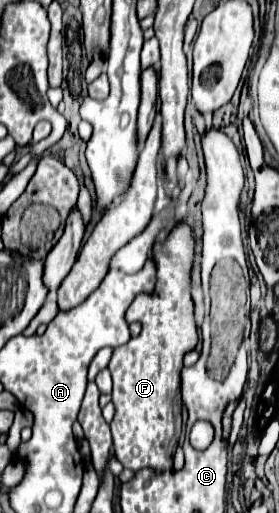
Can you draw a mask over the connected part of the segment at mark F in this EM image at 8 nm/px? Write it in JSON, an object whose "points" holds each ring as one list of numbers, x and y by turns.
{"points":[[171,228,163,242,155,242,151,250,151,258,157,268,157,284,153,294,139,294,127,310,127,322,141,322,143,330,137,338,131,338,127,344,115,348,113,358,109,362,109,370,113,376,113,404,115,404,115,418,111,422,113,444,117,460,137,472,141,468,153,470,169,470,173,452,177,448,181,436,181,370,183,370,183,356,195,350,199,342,197,324,193,316,193,298,191,298,191,270,195,262,195,238,193,230,185,232,179,228]]}

